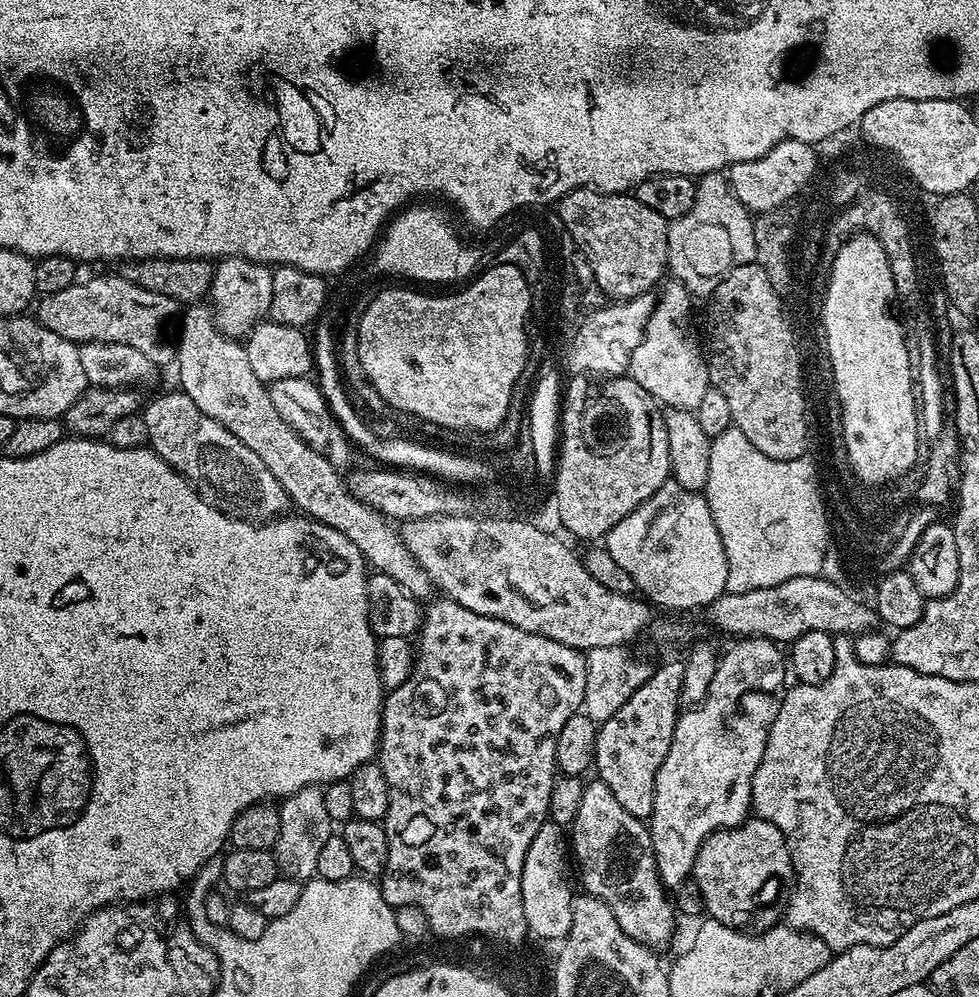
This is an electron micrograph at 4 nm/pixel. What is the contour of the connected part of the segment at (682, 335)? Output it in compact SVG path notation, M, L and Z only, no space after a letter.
M669 279L659 289L656 308L652 311L642 342L628 363L627 375L638 382L642 390L660 401L665 409L681 408L687 412L695 410L710 386L708 362L701 341L699 344L692 333L692 320L688 317L692 312L692 303L692 293L680 281Z

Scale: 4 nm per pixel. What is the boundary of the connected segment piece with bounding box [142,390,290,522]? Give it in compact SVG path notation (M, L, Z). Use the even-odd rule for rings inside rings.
M183 390L175 391L168 392L165 396L156 396L149 404L147 401L143 405L142 415L146 422L148 444L152 451L157 452L178 475L186 478L189 486L203 500L218 504L220 510L227 516L236 516L240 520L253 522L267 522L285 515L290 508L288 495L286 490L282 490L282 482L278 482L278 478L274 478L274 474L266 470L266 462L262 462L262 458L258 458L258 454L250 450L250 446L234 438L234 434L230 434L226 426L202 414L202 410L198 410L194 402L190 402L190 398Z

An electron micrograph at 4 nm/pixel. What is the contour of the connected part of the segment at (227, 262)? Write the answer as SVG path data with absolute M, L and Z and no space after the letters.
M241 256L223 257L215 265L210 307L214 313L216 329L223 336L247 337L248 333L267 317L270 310L270 294L274 294L272 274L273 269L269 265L259 264Z

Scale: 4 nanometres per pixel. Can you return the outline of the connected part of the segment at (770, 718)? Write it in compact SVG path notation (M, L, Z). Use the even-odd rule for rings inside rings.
M761 636L751 638L740 638L735 641L736 644L728 653L719 657L717 672L714 674L713 681L710 682L709 692L706 694L700 704L689 707L687 710L679 713L676 721L676 729L674 730L674 738L670 742L670 750L666 754L666 758L662 762L662 766L656 775L656 789L654 790L654 810L652 815L647 817L646 827L650 838L652 839L652 849L654 850L654 858L656 859L656 869L660 875L660 881L664 884L665 889L675 890L677 886L683 884L685 880L692 875L692 867L698 858L698 850L702 846L702 842L706 842L706 838L710 834L714 834L719 828L737 828L739 824L749 819L750 809L752 806L752 776L758 770L758 766L762 762L762 754L766 750L766 738L770 726L774 722L774 718L780 709L782 699L782 689L785 687L784 672L786 669L786 656L778 647L775 640L763 640Z

